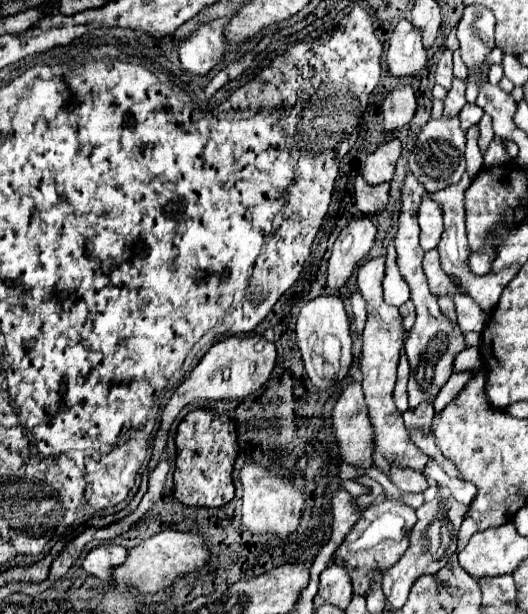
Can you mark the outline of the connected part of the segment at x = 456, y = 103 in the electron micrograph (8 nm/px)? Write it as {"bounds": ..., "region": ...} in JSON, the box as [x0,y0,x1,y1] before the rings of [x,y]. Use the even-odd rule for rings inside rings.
{"bounds":[444,78,466,116],"region":[[[456,78],[454,84],[452,84],[452,92],[448,92],[448,96],[444,100],[444,116],[458,116],[464,102],[466,102],[466,98],[464,98],[464,82]]]}

